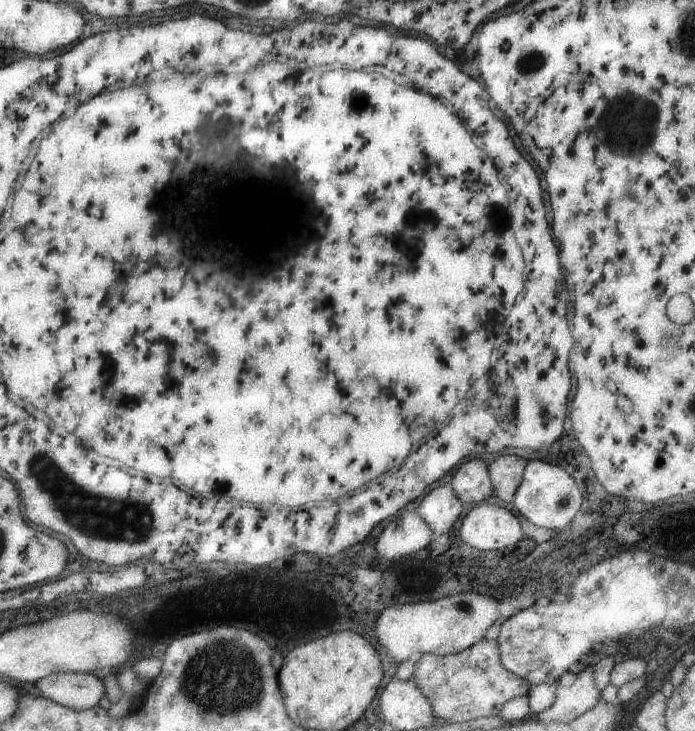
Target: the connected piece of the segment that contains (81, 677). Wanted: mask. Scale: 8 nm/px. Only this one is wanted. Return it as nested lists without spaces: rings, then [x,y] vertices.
[[[54,673],[42,678],[36,685],[46,698],[74,710],[97,707],[102,698],[108,694],[106,682],[98,678],[96,673]]]

